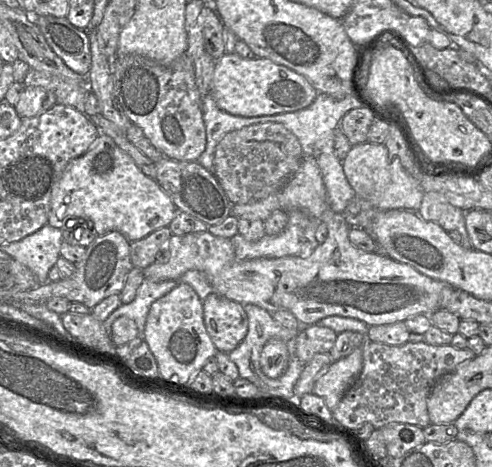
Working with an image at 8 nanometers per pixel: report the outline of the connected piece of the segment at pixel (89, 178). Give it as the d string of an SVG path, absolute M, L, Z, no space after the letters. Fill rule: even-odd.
M99 134L96 143L85 154L73 159L67 165L53 187L47 224L63 229L72 222L87 221L91 222L98 236L117 231L124 235L129 242L134 242L159 228L168 227L175 217L175 213L176 207L173 201L159 184L146 176L112 138Z

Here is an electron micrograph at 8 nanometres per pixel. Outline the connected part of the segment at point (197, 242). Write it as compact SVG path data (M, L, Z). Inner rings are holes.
M303 155L298 170L281 190L259 201L233 204L231 215L238 219L265 221L276 210L289 212L295 209L304 211L327 225L326 240L320 243L308 257L285 256L242 261L236 258L234 246L228 238L214 236L209 231L180 236L172 234L165 249L161 251L162 266L155 265L154 261L152 265L143 269L144 278L153 282L177 280L189 270L198 270L205 275L214 292L240 304L260 306L271 313L287 310L302 326L314 325L321 319L333 315L356 318L368 326L385 325L405 321L417 314L431 315L441 309L442 291L452 285L427 277L414 268L393 260L383 252L365 252L352 245L348 237L350 226L342 213L336 213L331 209L320 169L311 156Z

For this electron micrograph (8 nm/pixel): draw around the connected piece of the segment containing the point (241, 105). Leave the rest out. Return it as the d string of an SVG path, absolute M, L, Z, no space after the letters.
M225 53L216 63L210 93L216 105L234 116L257 117L294 112L312 104L318 91L297 72L267 58L245 59Z

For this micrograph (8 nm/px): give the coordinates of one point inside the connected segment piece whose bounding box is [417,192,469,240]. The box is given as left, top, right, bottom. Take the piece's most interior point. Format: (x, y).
(434, 207)

